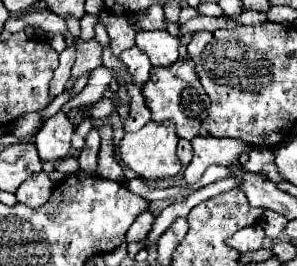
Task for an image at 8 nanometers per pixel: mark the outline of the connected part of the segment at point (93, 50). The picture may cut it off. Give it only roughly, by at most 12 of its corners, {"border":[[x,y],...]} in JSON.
{"border":[[69,19],[77,53],[71,77],[77,81],[101,65],[101,47],[79,37],[79,21]]}

